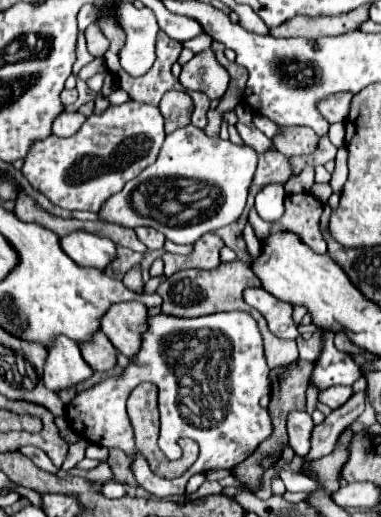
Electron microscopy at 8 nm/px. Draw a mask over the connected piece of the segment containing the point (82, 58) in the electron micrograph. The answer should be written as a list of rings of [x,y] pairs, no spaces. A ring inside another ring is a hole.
[[[79,32],[77,36],[77,60],[73,64],[73,74],[77,74],[85,64],[89,64],[93,60],[93,56],[87,52],[87,46],[85,46],[85,34]]]

